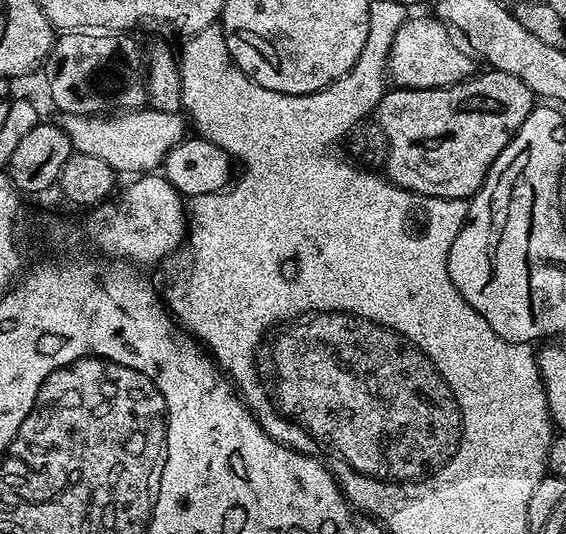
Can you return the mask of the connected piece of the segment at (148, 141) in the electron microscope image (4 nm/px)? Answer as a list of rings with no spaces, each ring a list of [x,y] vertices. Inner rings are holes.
[[[138,109],[107,115],[62,114],[60,118],[59,125],[67,133],[74,152],[99,157],[113,171],[128,177],[156,172],[164,164],[167,153],[187,135],[186,116],[175,111]]]

